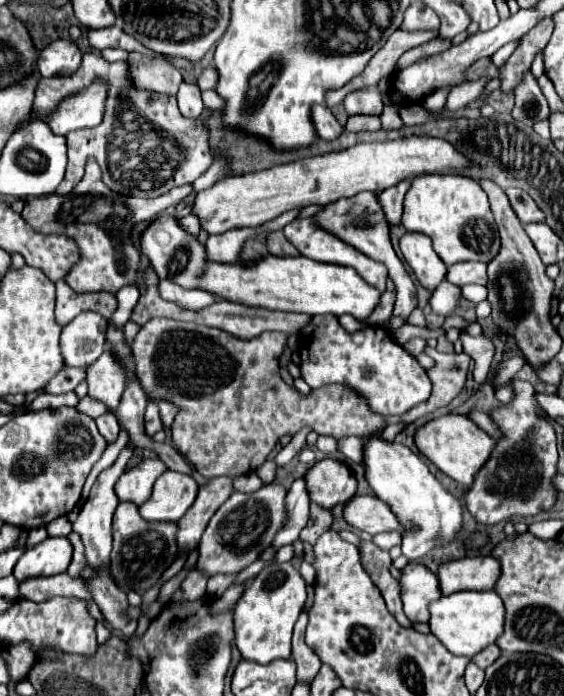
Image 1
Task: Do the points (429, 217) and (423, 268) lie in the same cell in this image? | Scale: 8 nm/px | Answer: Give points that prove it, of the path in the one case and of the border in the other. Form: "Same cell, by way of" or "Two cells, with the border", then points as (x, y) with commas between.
Two cells, with the border (406, 232), (427, 235), (432, 240), (434, 251), (447, 267)

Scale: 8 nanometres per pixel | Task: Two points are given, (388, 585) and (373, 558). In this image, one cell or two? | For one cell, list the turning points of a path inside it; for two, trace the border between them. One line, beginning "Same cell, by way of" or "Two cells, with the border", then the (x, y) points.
Same cell, by way of (383, 572)

